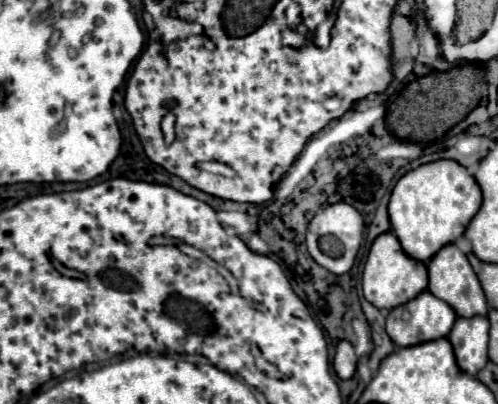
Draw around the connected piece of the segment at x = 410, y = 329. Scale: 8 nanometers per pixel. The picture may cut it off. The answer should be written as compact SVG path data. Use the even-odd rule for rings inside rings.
M422 291L418 297L410 299L404 305L394 307L388 313L386 333L390 335L390 339L398 347L408 347L408 345L418 345L418 343L424 343L424 341L446 337L448 331L452 329L454 321L456 321L456 313L452 311L452 307L448 307L448 303L444 303L442 299L436 299L430 291Z

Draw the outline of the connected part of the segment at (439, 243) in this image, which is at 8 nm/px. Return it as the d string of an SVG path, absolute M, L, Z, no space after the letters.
M438 159L424 163L398 179L388 203L392 231L400 239L400 245L412 259L426 261L440 247L454 243L470 219L482 205L482 191L476 179L454 159Z

